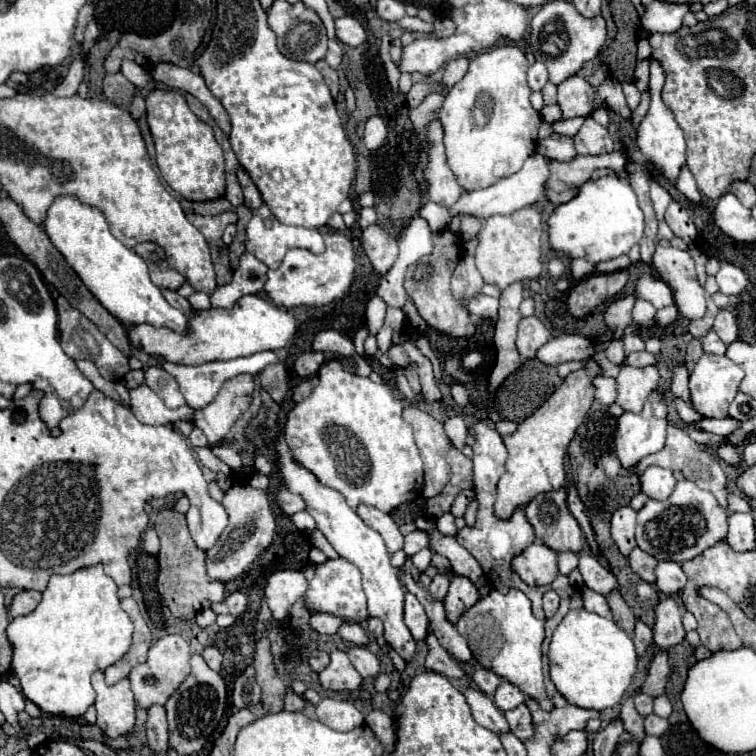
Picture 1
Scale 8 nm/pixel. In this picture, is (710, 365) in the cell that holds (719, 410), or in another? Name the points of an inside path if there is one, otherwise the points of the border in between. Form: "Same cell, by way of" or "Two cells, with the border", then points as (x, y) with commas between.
Same cell, by way of (717, 389)

